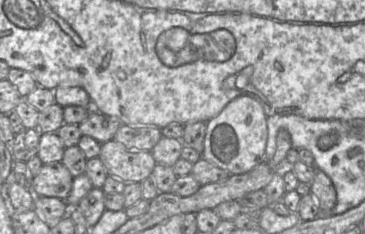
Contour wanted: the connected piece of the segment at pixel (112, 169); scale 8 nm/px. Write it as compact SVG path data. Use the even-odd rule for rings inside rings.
M110 140L101 144L99 158L107 174L123 182L142 182L156 166L150 151L132 150Z

